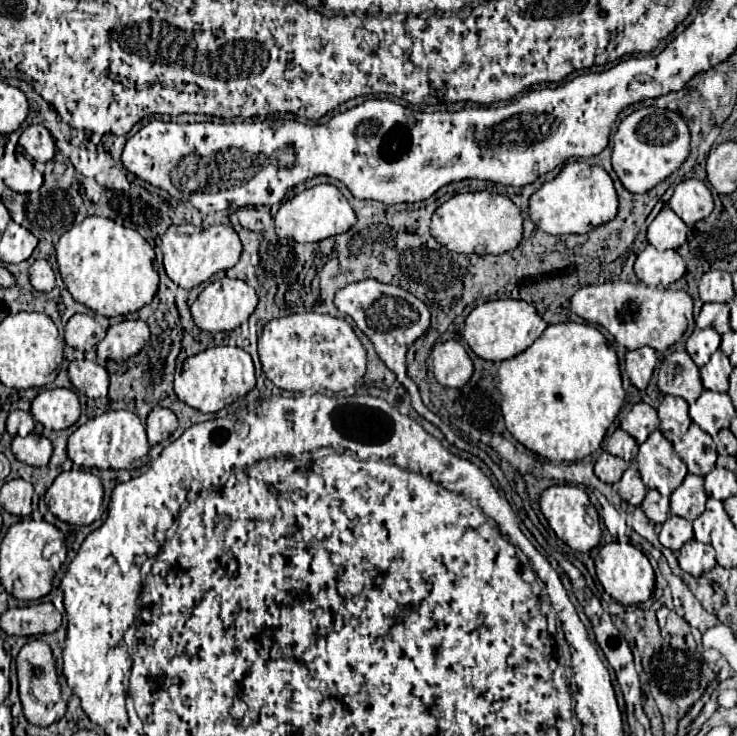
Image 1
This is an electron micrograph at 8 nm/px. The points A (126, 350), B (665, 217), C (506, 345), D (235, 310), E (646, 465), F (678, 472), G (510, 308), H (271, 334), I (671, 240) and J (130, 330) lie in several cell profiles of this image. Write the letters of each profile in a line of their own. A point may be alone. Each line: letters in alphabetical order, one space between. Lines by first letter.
A J
B I
C G
D
E F
H

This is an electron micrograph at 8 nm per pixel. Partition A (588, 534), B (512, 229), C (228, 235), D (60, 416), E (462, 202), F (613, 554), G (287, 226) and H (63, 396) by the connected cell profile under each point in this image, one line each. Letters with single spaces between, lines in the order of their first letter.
A
B E
C
D H
F
G

